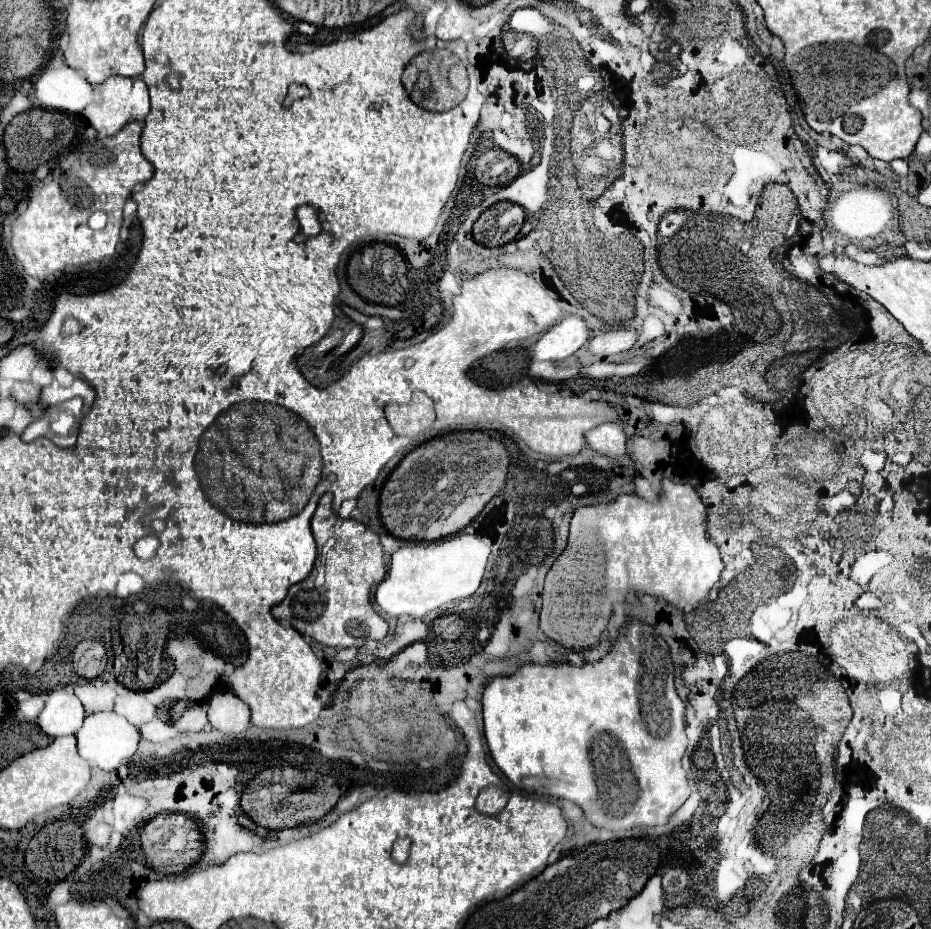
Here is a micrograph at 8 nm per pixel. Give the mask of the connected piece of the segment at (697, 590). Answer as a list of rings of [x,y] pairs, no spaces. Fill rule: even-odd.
[[[663,480],[663,494],[657,504],[651,504],[635,494],[623,494],[611,504],[577,508],[571,520],[569,544],[565,552],[555,560],[545,578],[541,630],[567,650],[583,652],[601,640],[607,622],[613,614],[613,606],[625,602],[627,594],[649,594],[667,600],[679,610],[699,606],[719,582],[725,568],[719,548],[707,538],[705,532],[705,506],[697,490],[689,484],[675,484]]]

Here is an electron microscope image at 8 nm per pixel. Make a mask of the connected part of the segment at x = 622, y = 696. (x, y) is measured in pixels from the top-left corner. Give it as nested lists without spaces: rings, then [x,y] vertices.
[[[641,620],[629,622],[627,628],[621,630],[621,636],[617,642],[613,642],[611,652],[599,660],[597,664],[585,664],[585,666],[571,666],[571,664],[559,664],[559,666],[541,666],[541,664],[527,664],[523,666],[515,676],[511,678],[493,678],[491,684],[483,692],[483,718],[485,718],[485,738],[491,750],[491,756],[499,770],[521,790],[535,792],[539,796],[553,796],[553,798],[565,798],[575,802],[585,818],[597,826],[607,830],[631,830],[637,826],[659,826],[667,824],[669,818],[685,804],[685,800],[691,794],[687,772],[683,770],[683,756],[687,748],[687,736],[685,736],[685,704],[677,696],[675,684],[673,684],[673,662],[667,652],[667,642],[657,634],[657,630]]]

